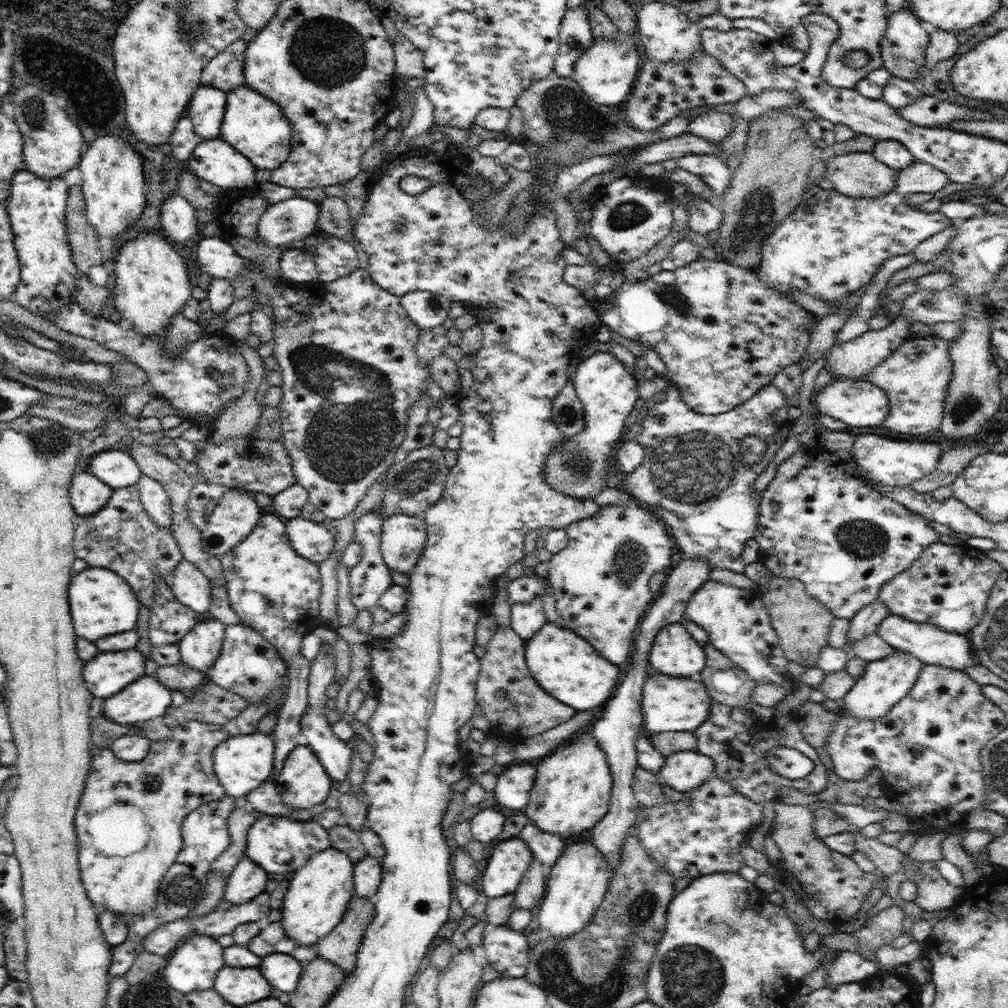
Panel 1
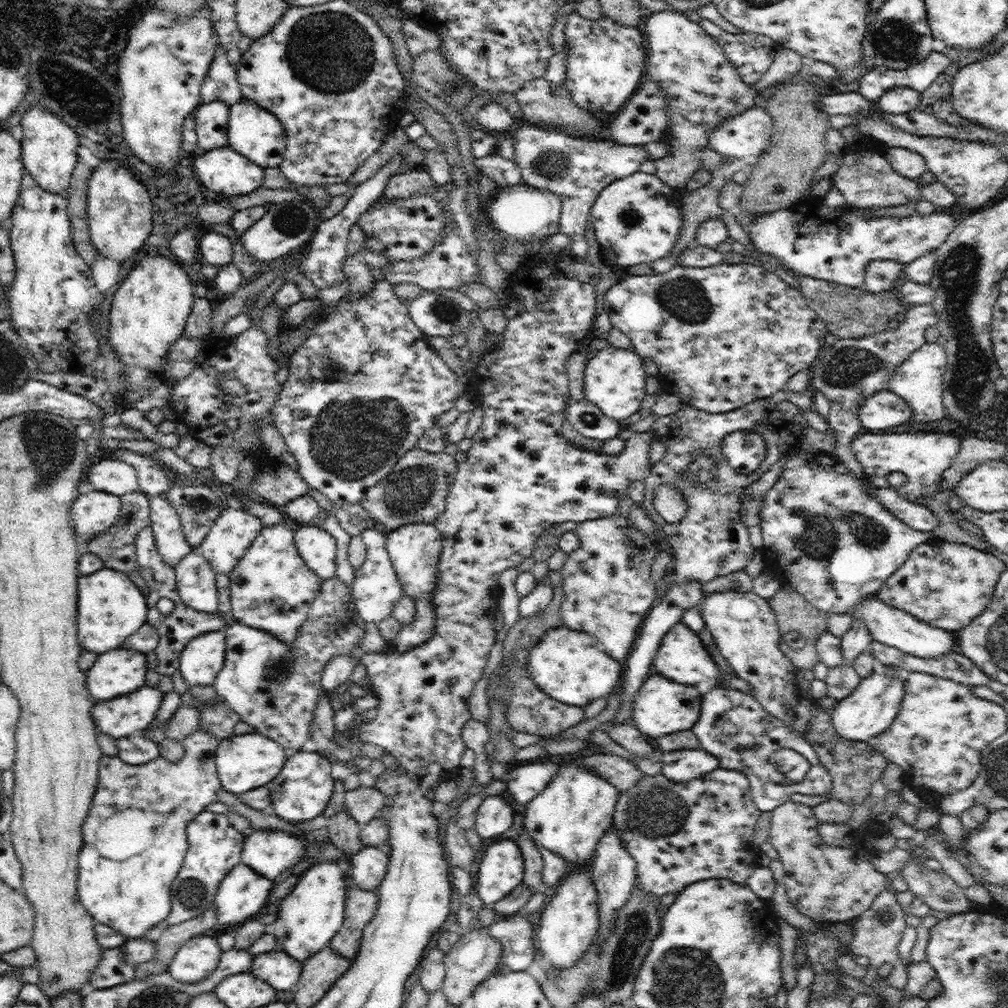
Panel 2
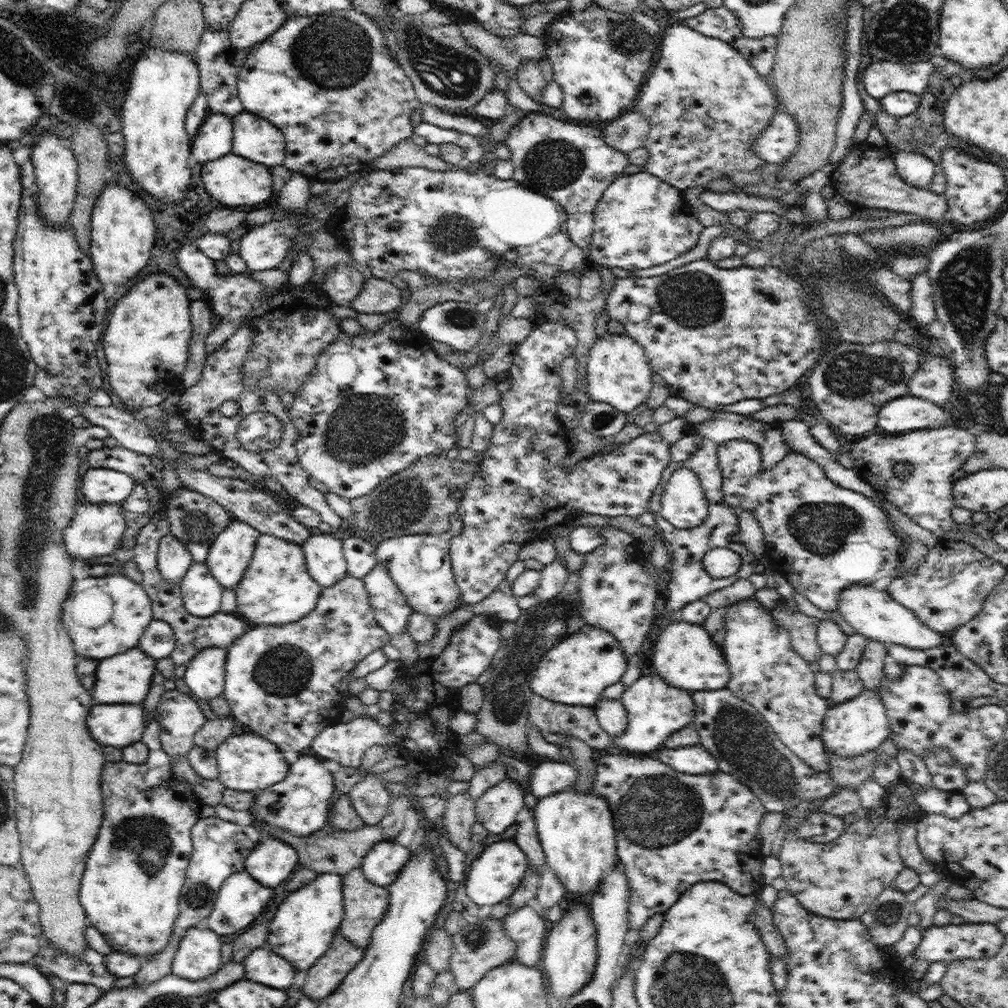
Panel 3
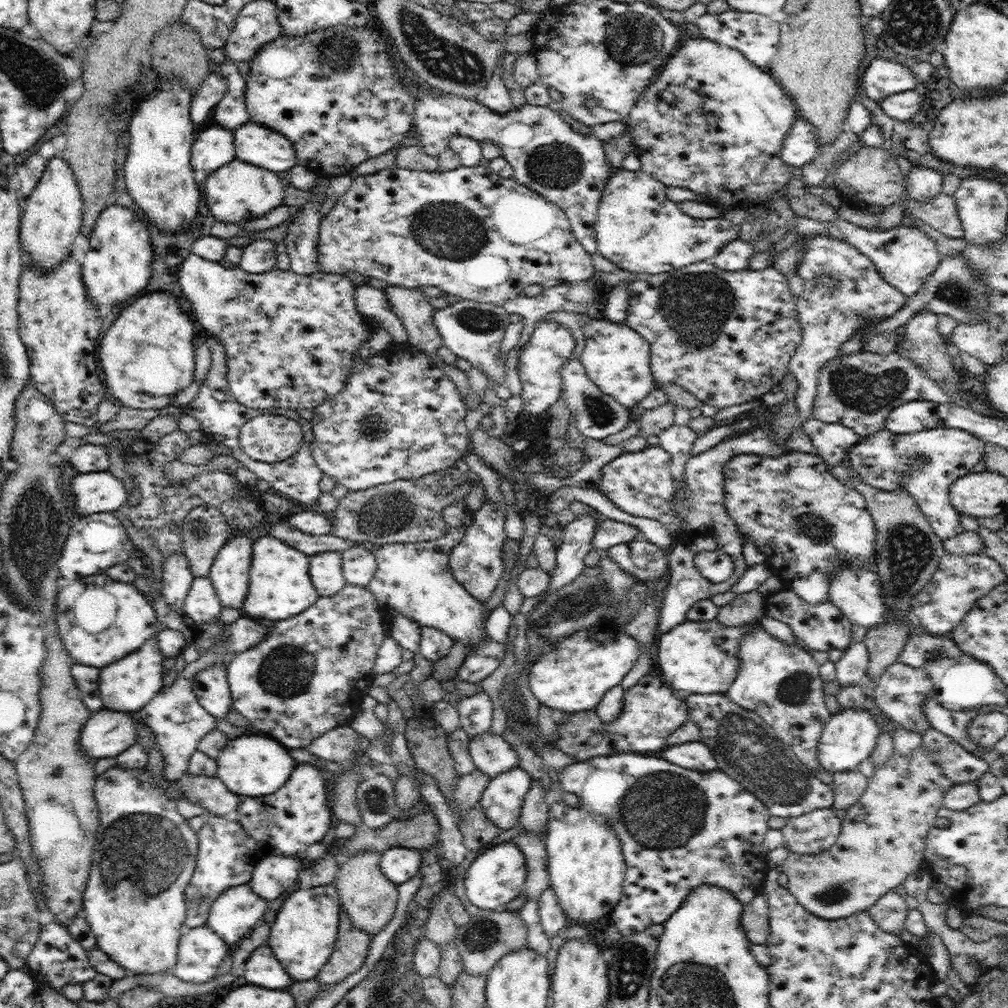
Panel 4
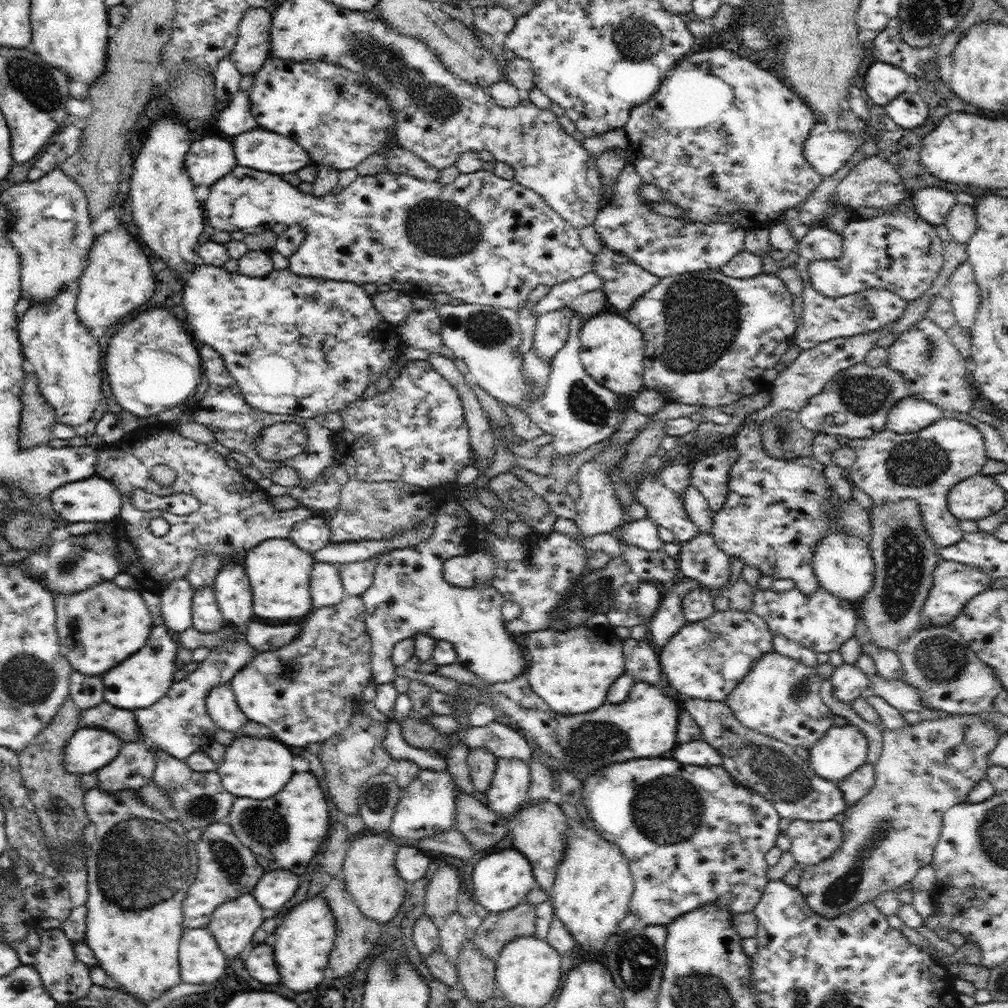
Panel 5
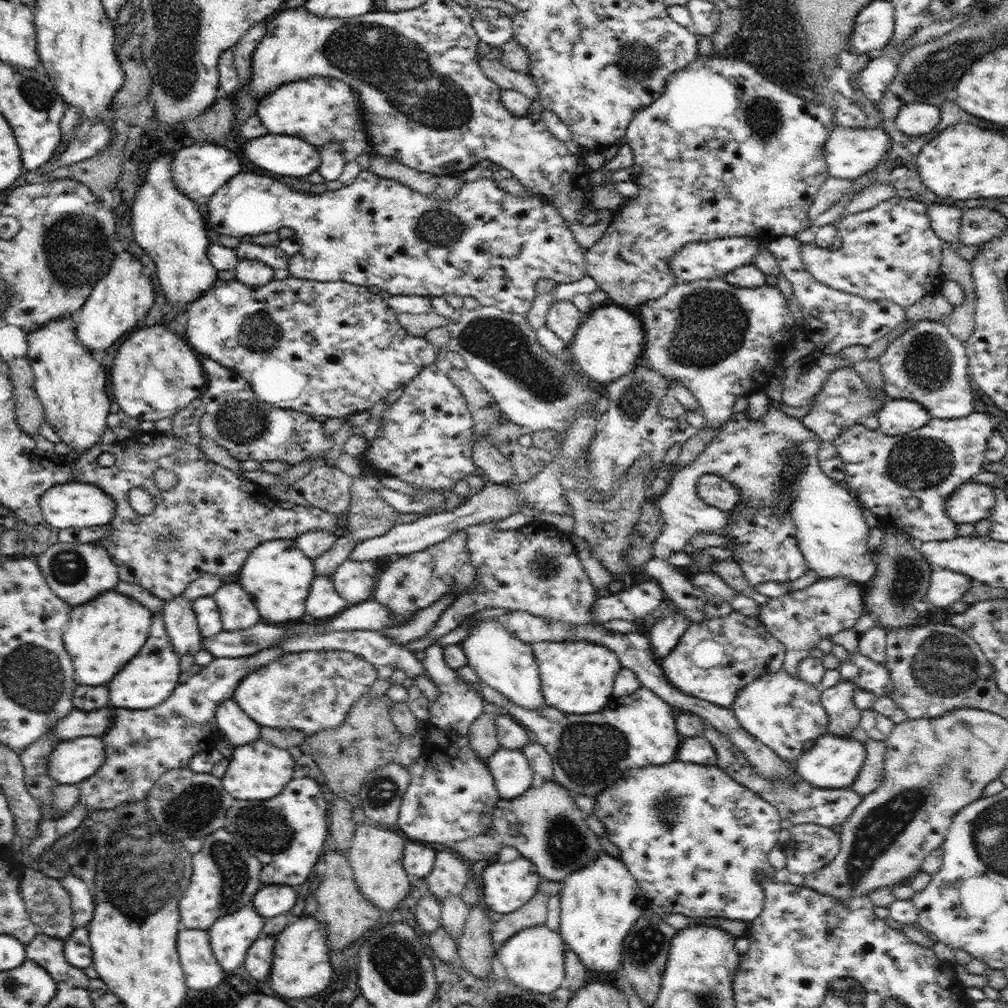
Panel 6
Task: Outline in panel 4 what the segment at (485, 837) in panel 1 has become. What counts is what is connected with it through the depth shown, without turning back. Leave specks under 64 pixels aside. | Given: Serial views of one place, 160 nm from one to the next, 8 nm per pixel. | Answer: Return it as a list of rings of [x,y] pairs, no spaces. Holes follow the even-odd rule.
[[[519,766],[490,780],[479,803],[488,821],[502,831],[514,827],[518,823],[526,793],[532,784],[530,774]]]

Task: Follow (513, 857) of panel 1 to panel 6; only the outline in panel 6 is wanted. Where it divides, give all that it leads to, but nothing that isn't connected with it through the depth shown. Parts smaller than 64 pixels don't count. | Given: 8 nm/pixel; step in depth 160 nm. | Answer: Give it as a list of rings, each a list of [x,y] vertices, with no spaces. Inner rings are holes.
[[[527,858],[488,865],[481,878],[490,913],[508,915],[523,908],[539,891],[541,876]]]

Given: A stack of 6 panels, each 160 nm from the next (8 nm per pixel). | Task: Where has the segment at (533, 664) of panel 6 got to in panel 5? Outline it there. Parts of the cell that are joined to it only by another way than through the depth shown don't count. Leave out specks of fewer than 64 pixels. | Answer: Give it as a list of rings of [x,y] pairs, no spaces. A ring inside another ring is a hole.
[[[443,512],[436,513],[435,519],[437,523],[433,535],[426,542],[382,553],[380,559],[375,563],[373,583],[360,596],[365,606],[365,625],[371,638],[373,681],[380,684],[391,683],[394,680],[394,677],[397,676],[397,670],[391,659],[393,646],[405,638],[413,638],[419,632],[437,640],[451,642],[457,652],[457,662],[489,685],[512,682],[521,674],[526,676],[527,666],[524,663],[522,648],[514,640],[512,634],[506,631],[505,620],[501,613],[505,598],[500,594],[500,591],[492,586],[492,583],[462,588],[444,581],[444,561],[473,550],[476,545],[474,521],[470,517],[452,516]]]

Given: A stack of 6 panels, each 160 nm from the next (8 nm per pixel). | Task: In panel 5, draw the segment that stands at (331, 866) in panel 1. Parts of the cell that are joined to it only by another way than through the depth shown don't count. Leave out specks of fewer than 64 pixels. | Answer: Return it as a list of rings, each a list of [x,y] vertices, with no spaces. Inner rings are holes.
[[[322,894],[308,896],[306,902],[294,906],[286,916],[282,916],[273,932],[273,945],[280,982],[296,992],[308,992],[327,982],[329,976],[330,951],[336,938],[336,920],[327,900]]]

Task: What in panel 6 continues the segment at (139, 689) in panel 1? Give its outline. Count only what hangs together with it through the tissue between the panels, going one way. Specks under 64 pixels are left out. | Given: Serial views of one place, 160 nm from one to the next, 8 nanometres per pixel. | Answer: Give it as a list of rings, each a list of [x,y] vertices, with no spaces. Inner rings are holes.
[[[78,736],[56,744],[47,760],[48,773],[60,785],[78,785],[96,774],[105,758],[100,737]]]

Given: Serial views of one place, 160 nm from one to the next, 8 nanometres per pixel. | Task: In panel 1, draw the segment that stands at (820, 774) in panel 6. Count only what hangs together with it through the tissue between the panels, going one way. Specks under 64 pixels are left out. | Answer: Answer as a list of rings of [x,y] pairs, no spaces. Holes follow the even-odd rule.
[[[895,649],[895,654],[869,662],[861,677],[855,680],[854,686],[840,703],[845,708],[845,712],[849,712],[849,715],[854,718],[867,718],[868,720],[882,718],[910,692],[910,689],[915,685],[917,674],[924,665],[913,654]]]

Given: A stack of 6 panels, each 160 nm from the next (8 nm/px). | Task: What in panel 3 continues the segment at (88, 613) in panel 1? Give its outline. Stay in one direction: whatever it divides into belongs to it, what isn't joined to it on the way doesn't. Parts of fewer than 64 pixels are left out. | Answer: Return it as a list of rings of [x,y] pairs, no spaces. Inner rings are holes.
[[[120,574],[74,580],[63,604],[64,628],[74,642],[76,654],[94,660],[110,658],[138,646],[140,636],[153,619],[152,601],[142,585]]]

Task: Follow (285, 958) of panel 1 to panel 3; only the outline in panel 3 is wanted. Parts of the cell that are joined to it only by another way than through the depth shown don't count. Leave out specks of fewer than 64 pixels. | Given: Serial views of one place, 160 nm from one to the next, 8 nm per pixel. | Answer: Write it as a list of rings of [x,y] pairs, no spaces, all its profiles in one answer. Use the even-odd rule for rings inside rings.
[[[258,947],[244,960],[245,978],[275,989],[292,986],[297,970],[272,949]]]

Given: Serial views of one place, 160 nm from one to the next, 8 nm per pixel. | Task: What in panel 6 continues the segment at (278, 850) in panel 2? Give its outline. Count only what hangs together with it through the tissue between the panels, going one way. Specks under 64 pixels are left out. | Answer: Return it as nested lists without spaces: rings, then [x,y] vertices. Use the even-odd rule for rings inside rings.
[[[288,884],[262,885],[253,896],[253,908],[264,919],[286,914],[294,908],[298,892]]]

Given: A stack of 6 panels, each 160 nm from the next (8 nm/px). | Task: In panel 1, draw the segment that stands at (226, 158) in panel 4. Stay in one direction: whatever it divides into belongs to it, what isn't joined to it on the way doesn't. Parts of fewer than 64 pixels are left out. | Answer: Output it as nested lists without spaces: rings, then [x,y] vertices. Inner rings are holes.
[[[201,84],[186,110],[194,130],[203,138],[219,138],[227,94],[210,84]]]

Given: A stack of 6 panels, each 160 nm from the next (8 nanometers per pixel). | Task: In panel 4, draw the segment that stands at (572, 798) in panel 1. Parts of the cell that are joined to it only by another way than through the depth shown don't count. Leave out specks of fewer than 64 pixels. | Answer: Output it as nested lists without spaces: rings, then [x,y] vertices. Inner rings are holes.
[[[563,800],[548,809],[548,816],[550,818],[545,829],[546,847],[544,848],[548,856],[549,887],[556,893],[564,915],[574,924],[580,924],[580,921],[592,924],[591,921],[610,916],[625,889],[623,884],[627,869],[621,850],[622,844],[616,837],[616,831],[603,818],[585,812],[580,807],[571,808]]]

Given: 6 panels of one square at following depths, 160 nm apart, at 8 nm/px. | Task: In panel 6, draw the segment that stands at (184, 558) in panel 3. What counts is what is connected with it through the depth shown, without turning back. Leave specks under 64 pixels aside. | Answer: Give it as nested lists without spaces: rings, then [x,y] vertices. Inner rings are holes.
[[[177,594],[172,600],[165,600],[162,615],[170,642],[180,657],[184,654],[195,655],[203,649],[203,636],[193,603],[186,600],[183,594]]]

